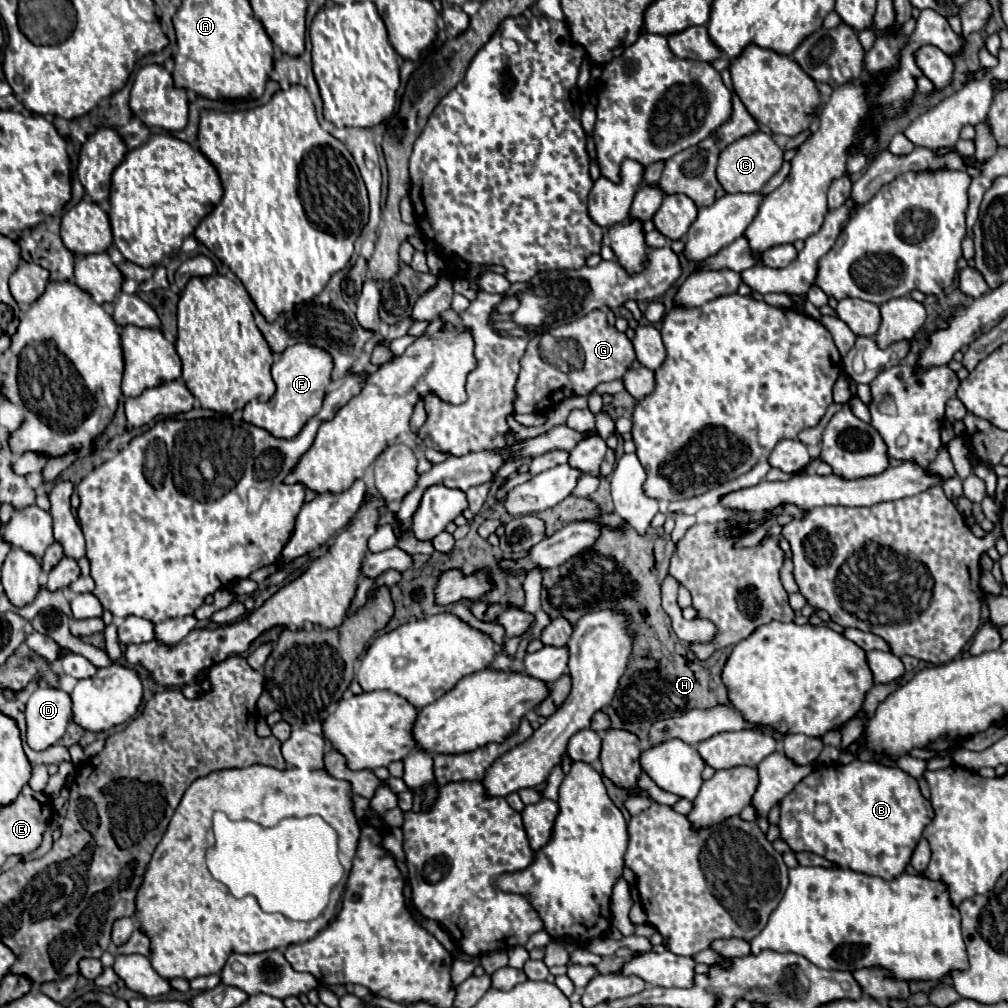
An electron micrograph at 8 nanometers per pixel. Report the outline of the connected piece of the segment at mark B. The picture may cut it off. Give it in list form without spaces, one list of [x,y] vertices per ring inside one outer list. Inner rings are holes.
[[[854,760],[850,764],[814,766],[814,770],[804,780],[800,780],[800,784],[796,784],[796,788],[786,798],[782,798],[778,828],[780,828],[780,838],[794,852],[802,852],[802,850],[814,852],[842,868],[876,874],[886,880],[892,880],[904,872],[922,836],[922,830],[926,828],[926,824],[932,822],[932,816],[934,816],[932,804],[922,796],[916,778],[912,778],[898,766]],[[818,804],[828,806],[828,814],[824,818],[814,816]]]

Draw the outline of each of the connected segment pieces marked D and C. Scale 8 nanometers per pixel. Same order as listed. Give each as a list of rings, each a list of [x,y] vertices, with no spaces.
[[[46,684],[36,686],[26,702],[26,742],[32,750],[54,746],[72,718],[72,700],[66,692]]]
[[[754,132],[748,134],[736,142],[732,142],[724,152],[720,154],[716,176],[720,186],[724,188],[726,194],[734,192],[760,192],[762,186],[780,170],[782,166],[782,150],[776,146],[770,134],[766,132]]]

